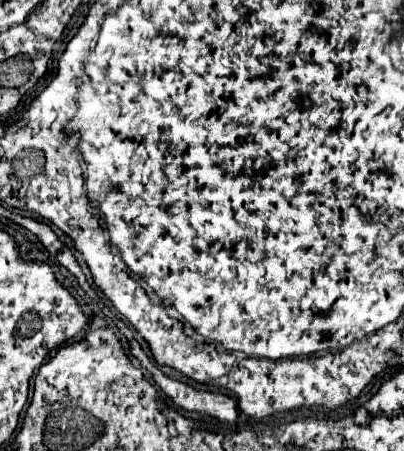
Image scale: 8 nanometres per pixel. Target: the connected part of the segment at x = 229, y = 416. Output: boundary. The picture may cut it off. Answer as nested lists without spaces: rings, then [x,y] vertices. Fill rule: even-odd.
[[[133,346],[133,356],[139,358],[139,362],[153,374],[153,380],[157,382],[157,386],[173,398],[175,404],[179,404],[185,410],[191,412],[201,412],[213,418],[219,418],[221,422],[229,422],[233,424],[237,420],[237,402],[231,396],[225,394],[215,394],[215,392],[205,392],[205,390],[197,390],[185,382],[179,382],[175,378],[169,378],[161,372],[161,368],[155,364],[155,360],[151,360],[139,346]]]

